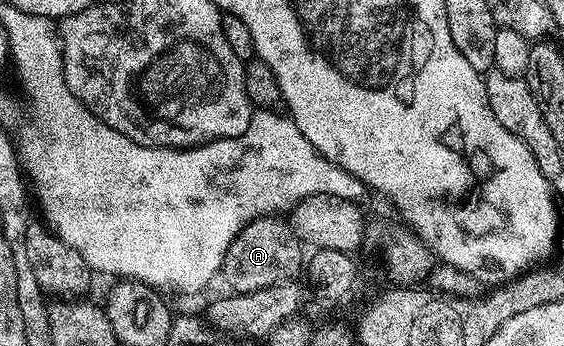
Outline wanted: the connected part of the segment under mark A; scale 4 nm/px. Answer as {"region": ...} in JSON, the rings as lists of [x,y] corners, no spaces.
{"region":[[[264,215],[261,219],[255,219],[246,224],[238,233],[238,237],[232,239],[227,253],[225,253],[222,279],[229,283],[233,292],[257,291],[273,287],[279,283],[290,283],[297,278],[296,274],[301,274],[302,268],[306,263],[306,251],[302,246],[300,238],[292,231],[291,222],[275,215]]]}

